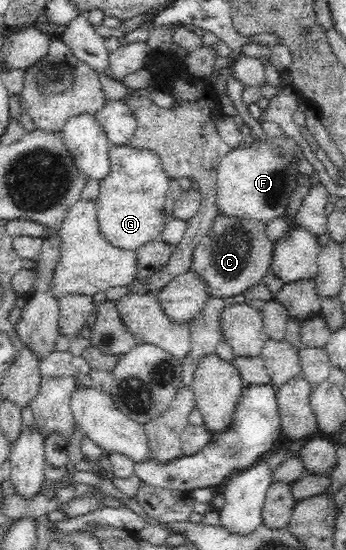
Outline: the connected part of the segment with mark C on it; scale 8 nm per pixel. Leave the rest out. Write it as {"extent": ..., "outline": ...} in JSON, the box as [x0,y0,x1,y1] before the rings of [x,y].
{"extent":[192,211,275,298],"outline":[[[220,211],[216,214],[208,235],[200,240],[192,255],[192,271],[206,280],[211,296],[227,298],[241,294],[262,283],[271,272],[275,241],[268,238],[266,226],[266,222],[256,219],[232,217]]]}

